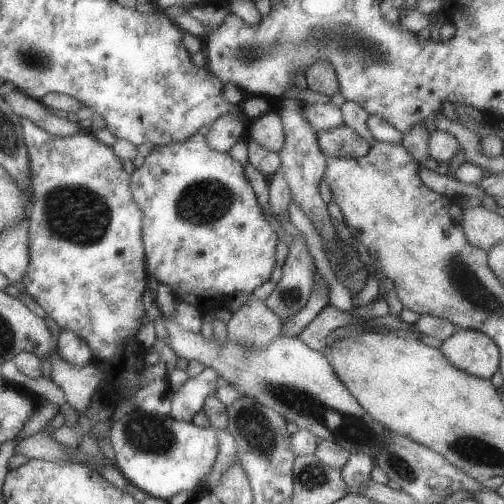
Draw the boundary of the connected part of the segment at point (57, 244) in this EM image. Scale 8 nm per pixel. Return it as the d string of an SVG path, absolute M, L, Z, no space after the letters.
M20 117L20 124L22 126L22 132L24 140L26 141L26 148L28 148L28 158L30 159L30 190L32 190L32 204L31 213L29 216L30 224L28 225L28 243L30 244L30 264L26 268L26 276L22 278L22 284L26 287L27 293L33 297L40 306L44 309L44 312L48 314L48 317L52 320L56 320L56 324L62 328L62 330L72 330L76 336L80 336L88 346L93 354L93 362L98 365L98 368L102 368L106 372L107 379L101 390L108 391L110 395L118 397L119 402L122 400L130 400L134 404L140 405L144 398L148 396L158 396L164 398L170 391L167 378L156 378L156 380L144 380L142 382L142 376L140 373L144 368L144 361L142 358L132 358L128 362L128 354L145 354L146 351L142 350L143 344L139 343L136 338L138 331L140 330L140 320L142 316L146 315L144 309L144 303L142 298L147 288L147 268L145 259L145 246L142 240L142 218L144 218L144 212L140 210L140 206L136 204L134 196L132 195L131 174L126 172L121 158L118 158L111 146L100 142L91 132L83 131L74 136L56 137L52 136L46 130L40 128L37 124L34 124L32 120L26 117Z

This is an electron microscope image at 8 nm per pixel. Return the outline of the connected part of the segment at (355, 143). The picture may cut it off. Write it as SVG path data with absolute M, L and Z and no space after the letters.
M346 124L334 130L318 132L316 136L320 150L334 158L362 158L371 149L370 144Z

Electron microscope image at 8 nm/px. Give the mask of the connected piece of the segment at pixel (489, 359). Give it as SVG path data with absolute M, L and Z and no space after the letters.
M459 328L440 349L450 364L470 376L488 380L499 370L498 345L483 332Z

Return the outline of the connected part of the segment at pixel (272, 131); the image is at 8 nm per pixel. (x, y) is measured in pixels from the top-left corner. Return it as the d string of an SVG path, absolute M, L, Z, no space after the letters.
M267 112L253 119L248 132L250 139L256 140L260 146L279 153L284 148L284 126L278 112Z

